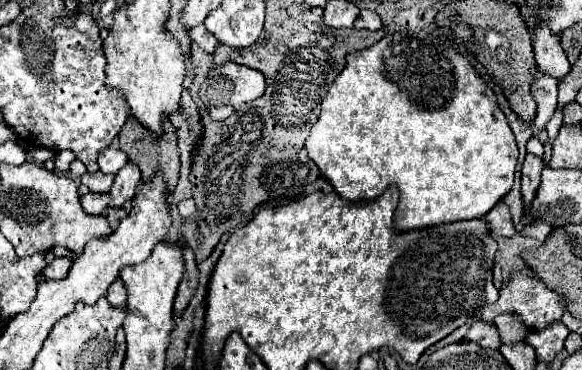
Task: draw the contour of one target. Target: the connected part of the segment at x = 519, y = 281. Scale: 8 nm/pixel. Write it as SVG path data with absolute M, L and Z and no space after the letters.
M514 272L514 274L512 274L512 280L508 282L508 286L504 286L504 288L500 290L498 302L494 302L492 306L486 306L486 308L484 308L482 320L492 322L494 316L496 316L496 314L502 314L502 312L516 312L516 314L522 316L524 324L526 324L530 330L542 330L542 326L548 326L548 322L560 320L566 310L564 310L564 300L562 300L558 294L554 294L552 290L544 288L544 282Z

